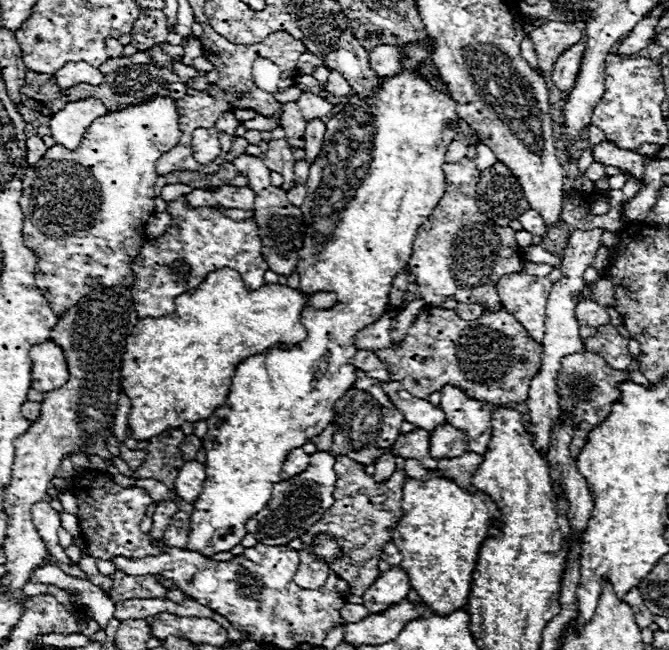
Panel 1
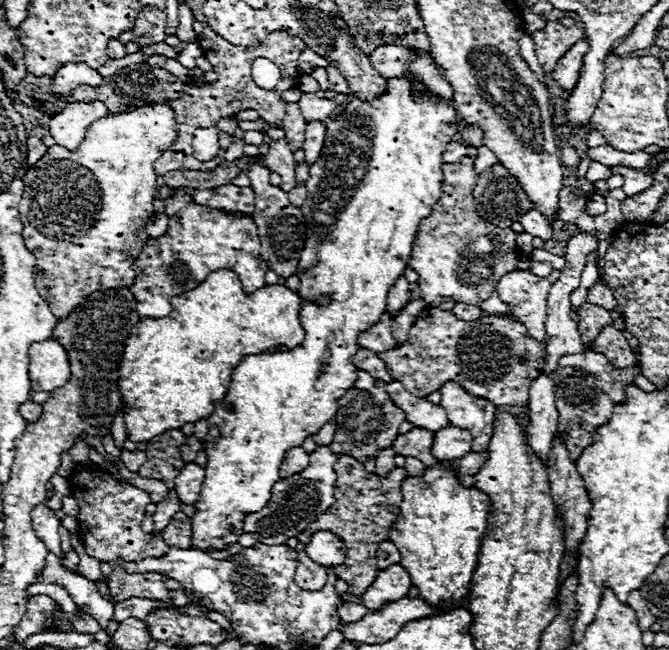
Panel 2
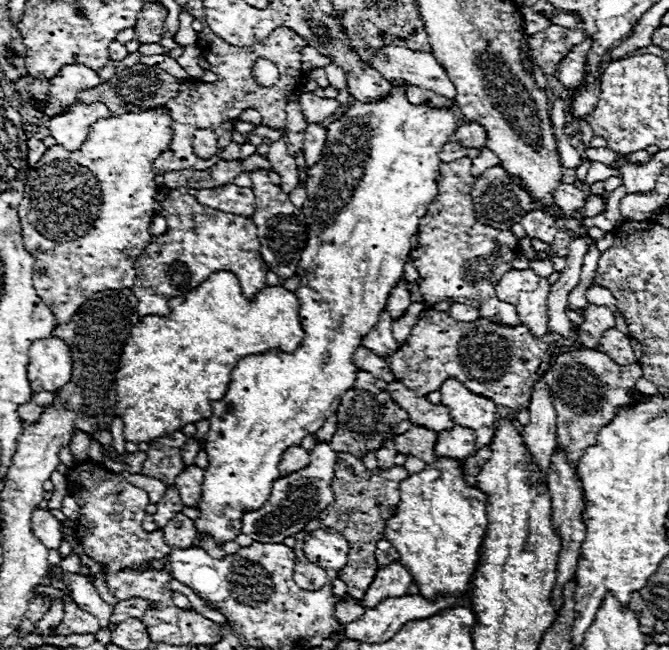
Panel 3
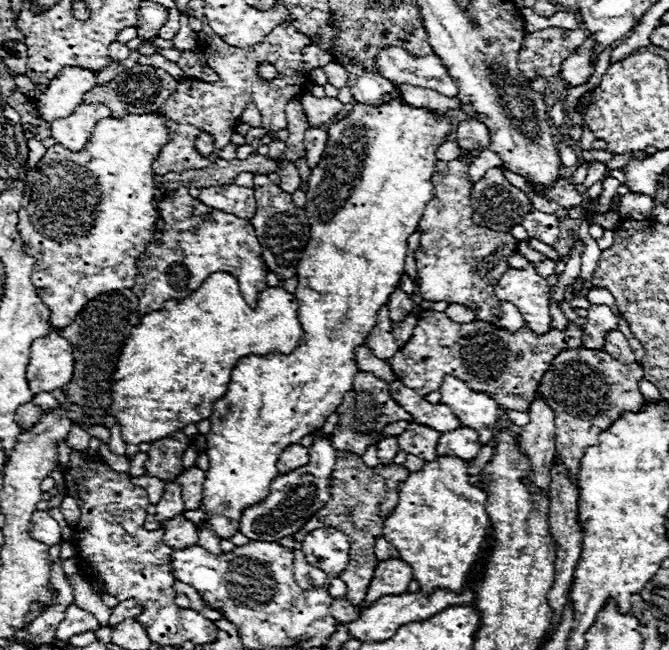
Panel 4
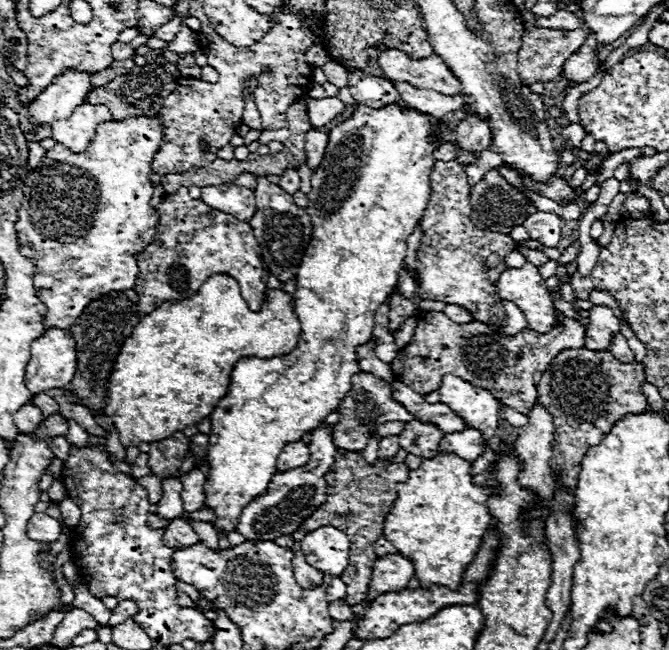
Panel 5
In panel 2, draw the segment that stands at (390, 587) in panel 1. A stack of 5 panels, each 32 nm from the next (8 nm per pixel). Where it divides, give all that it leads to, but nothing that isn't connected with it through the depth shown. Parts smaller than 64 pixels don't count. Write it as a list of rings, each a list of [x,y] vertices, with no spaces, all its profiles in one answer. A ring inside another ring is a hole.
[[[392,564],[386,570],[380,570],[376,574],[376,580],[370,584],[368,592],[364,592],[362,596],[362,604],[368,610],[376,610],[388,600],[404,598],[410,586],[412,582],[410,582],[410,574],[406,572],[406,568],[400,564]]]

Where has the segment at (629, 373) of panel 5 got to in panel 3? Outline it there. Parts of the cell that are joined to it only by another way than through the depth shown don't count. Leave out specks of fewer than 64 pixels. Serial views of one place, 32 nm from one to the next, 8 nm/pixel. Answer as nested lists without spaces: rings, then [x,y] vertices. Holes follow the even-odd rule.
[[[590,348],[560,354],[544,374],[548,390],[552,392],[552,406],[556,408],[556,446],[566,452],[566,460],[574,470],[578,468],[578,458],[588,446],[596,444],[600,428],[612,422],[618,408],[636,404],[632,392],[636,392],[638,378],[642,378],[640,364],[620,366],[608,354]]]

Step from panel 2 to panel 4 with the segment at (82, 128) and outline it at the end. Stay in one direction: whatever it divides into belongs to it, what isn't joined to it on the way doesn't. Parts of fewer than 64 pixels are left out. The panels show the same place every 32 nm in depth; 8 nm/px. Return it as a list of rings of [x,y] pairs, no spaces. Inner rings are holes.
[[[78,104],[66,118],[50,122],[52,138],[72,152],[84,150],[90,140],[96,122],[110,118],[110,110],[104,104]]]

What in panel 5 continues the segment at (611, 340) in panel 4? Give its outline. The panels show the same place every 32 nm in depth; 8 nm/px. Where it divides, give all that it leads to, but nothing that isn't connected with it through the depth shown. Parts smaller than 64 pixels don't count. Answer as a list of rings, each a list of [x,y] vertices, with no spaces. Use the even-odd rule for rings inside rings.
[[[622,334],[616,336],[616,340],[614,340],[610,352],[616,356],[616,360],[620,360],[620,362],[624,362],[624,364],[634,362],[634,352],[630,350],[630,346],[626,344],[626,338],[624,338]]]

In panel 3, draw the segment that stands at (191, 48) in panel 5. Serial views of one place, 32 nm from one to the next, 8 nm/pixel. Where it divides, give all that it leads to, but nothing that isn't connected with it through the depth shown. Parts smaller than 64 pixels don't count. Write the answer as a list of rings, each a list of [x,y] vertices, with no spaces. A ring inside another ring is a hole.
[[[182,10],[182,12],[180,12],[180,28],[178,28],[176,36],[174,36],[176,44],[182,46],[182,48],[194,46],[196,40],[198,40],[198,34],[192,30],[190,24],[192,24],[192,16],[190,16],[186,10]]]

